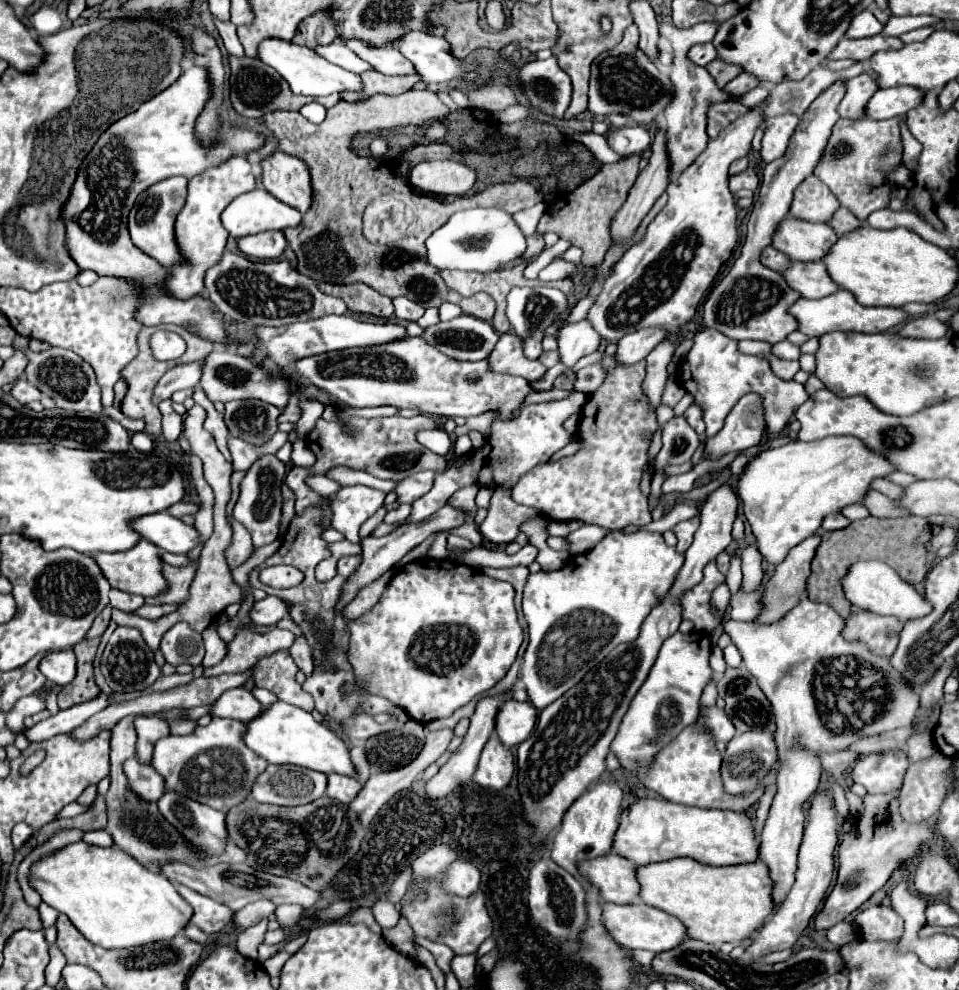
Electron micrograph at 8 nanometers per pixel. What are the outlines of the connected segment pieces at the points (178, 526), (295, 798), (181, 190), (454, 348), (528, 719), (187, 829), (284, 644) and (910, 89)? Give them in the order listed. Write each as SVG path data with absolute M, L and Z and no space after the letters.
M168 512L142 516L134 520L132 526L136 526L134 530L148 542L172 554L188 554L200 542L200 534L192 524L186 524Z
M268 766L254 782L252 798L274 806L300 806L326 792L326 776L302 766Z
M174 176L174 178L168 178L164 182L158 182L154 186L150 186L148 190L144 190L144 194L140 194L140 198L136 200L136 204L130 212L130 218L128 218L132 242L142 252L150 254L162 266L168 266L168 268L184 262L182 254L180 254L180 248L176 246L174 222L176 222L176 216L180 214L184 202L186 202L186 184L188 184L188 180L184 176Z
M458 316L426 328L422 336L428 344L456 360L486 360L498 342L498 332L474 316Z
M506 700L496 716L496 734L504 746L512 748L532 734L538 714L530 702Z
M172 792L158 800L158 810L172 826L176 826L176 830L180 830L180 834L184 834L184 838L188 838L188 842L200 846L204 854L220 854L230 840L224 826L226 814L210 806Z
M238 628L234 640L228 644L226 658L204 670L204 676L218 676L218 674L236 674L252 668L260 658L274 654L278 650L288 650L294 642L294 634L290 630L272 630L266 634L256 634L248 628Z
M898 86L892 90L878 90L866 106L866 116L876 120L904 116L908 110L920 106L920 100L924 98L924 94L926 92L916 90L916 86Z

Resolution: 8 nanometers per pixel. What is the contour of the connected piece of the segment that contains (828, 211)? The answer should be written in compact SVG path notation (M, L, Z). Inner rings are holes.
M808 176L796 188L790 214L806 222L828 222L828 218L832 218L838 208L840 202L834 198L828 186L822 184L816 176Z

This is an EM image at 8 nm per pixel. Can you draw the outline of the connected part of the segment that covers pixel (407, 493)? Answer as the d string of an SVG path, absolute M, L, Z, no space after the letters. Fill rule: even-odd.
M426 470L426 472L418 472L418 474L412 474L412 476L404 478L404 480L400 480L396 484L396 488L394 488L394 492L398 496L396 500L400 504L412 504L414 500L424 496L432 488L434 476L436 476L436 472Z

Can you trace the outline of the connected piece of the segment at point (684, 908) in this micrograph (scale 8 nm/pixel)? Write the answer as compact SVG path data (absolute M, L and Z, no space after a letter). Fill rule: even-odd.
M674 858L674 860L660 862L660 864L640 866L638 882L642 886L640 890L642 902L680 918L688 928L688 936L696 940L704 940L708 944L722 944L722 942L738 944L750 938L756 930L760 930L764 920L774 912L772 878L768 878L768 866L764 866L764 862L716 868L716 866L694 862L692 858Z

